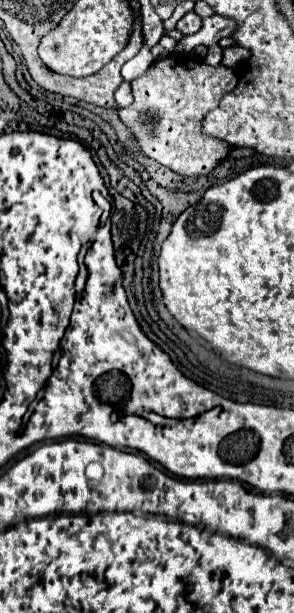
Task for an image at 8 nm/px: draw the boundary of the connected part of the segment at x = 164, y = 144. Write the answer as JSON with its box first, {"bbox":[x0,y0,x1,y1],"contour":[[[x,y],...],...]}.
{"bbox":[118,54,238,176],"contour":[[[172,54],[162,62],[154,62],[142,78],[132,82],[132,106],[120,108],[118,114],[146,156],[178,174],[200,176],[208,174],[230,152],[228,144],[202,136],[200,126],[204,116],[220,104],[222,94],[228,94],[236,86],[238,78],[226,66],[210,66],[192,56],[186,58]]]}

